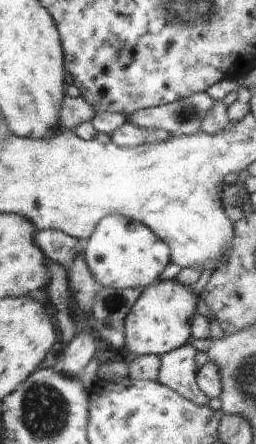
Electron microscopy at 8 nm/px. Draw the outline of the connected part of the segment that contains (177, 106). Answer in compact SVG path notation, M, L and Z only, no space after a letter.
M202 91L165 105L148 107L127 116L137 127L164 129L170 135L191 135L202 130L201 124L208 111L217 103Z

